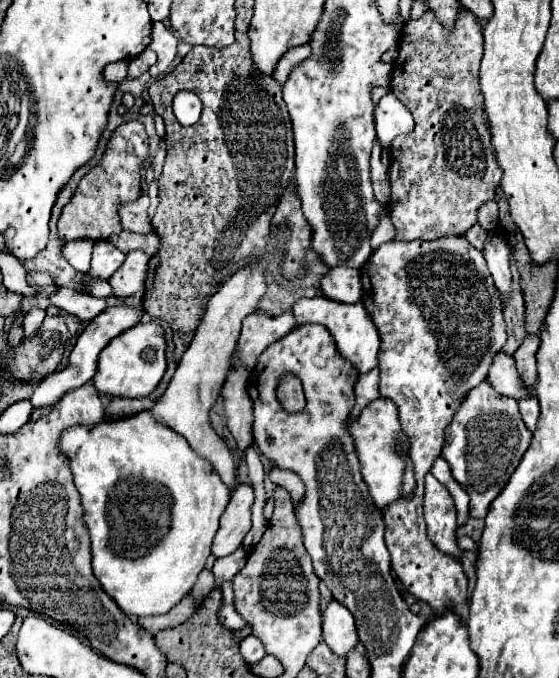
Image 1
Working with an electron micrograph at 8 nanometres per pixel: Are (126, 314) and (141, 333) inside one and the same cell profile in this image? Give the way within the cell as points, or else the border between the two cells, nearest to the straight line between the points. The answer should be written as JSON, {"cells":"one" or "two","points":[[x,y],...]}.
{"cells":"two","points":[[92,381],[97,370],[98,356],[101,354],[101,351],[123,331],[130,329],[133,325],[140,322]]}

